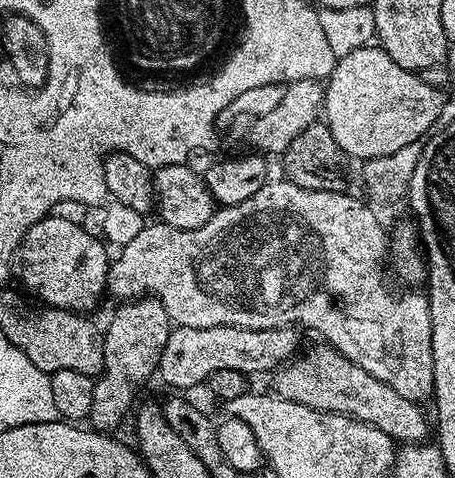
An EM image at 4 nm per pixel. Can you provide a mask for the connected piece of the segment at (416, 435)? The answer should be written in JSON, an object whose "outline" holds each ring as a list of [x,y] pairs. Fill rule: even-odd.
{"outline":[[[319,344],[315,354],[308,358],[298,358],[278,371],[278,397],[300,402],[314,410],[347,414],[359,422],[368,422],[370,426],[378,426],[381,432],[385,432],[399,444],[419,444],[426,439],[423,437],[427,434],[427,418],[419,411],[422,410],[420,405],[405,400],[405,396],[397,396],[392,386],[387,386],[365,368],[353,364],[334,346]]]}

